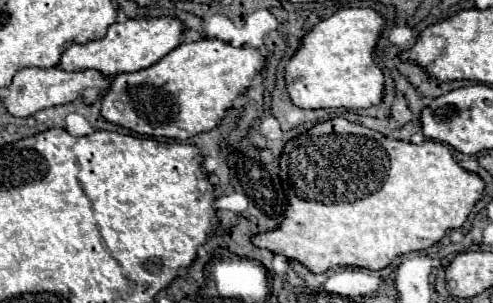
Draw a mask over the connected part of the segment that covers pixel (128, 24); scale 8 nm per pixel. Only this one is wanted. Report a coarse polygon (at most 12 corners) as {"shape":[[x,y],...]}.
{"shape":[[176,17],[126,19],[70,45],[58,67],[104,77],[154,65],[178,47]]}

